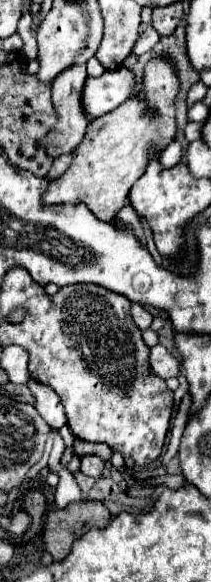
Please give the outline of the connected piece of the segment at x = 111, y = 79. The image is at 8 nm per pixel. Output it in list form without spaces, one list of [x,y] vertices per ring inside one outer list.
[[[126,67],[104,71],[100,77],[88,77],[82,89],[82,105],[88,119],[106,115],[132,97],[146,101],[146,97],[136,91],[134,73]]]

